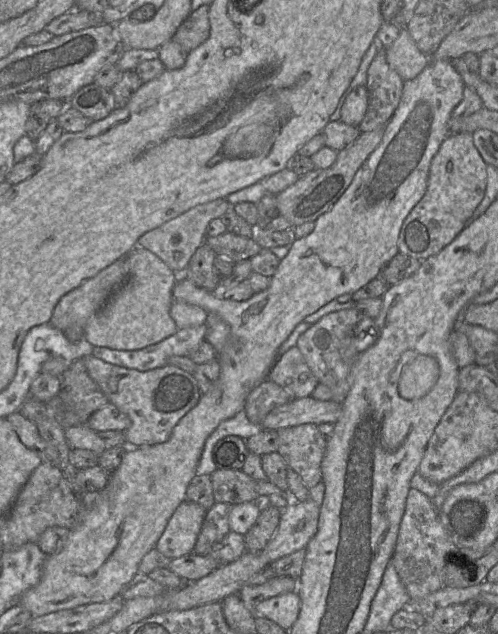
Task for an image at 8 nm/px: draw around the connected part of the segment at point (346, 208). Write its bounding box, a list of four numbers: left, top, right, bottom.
[17,61,464,617]

